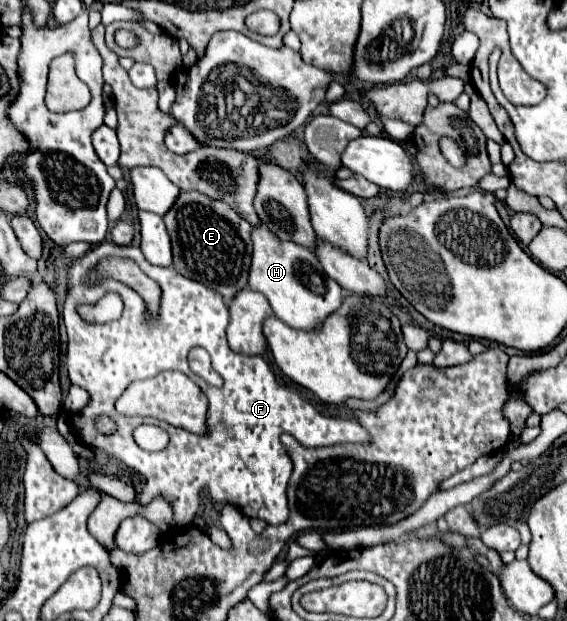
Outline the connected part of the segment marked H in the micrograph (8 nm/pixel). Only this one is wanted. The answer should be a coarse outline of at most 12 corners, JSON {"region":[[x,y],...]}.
{"region":[[252,229],[248,285],[288,327],[316,327],[342,287],[316,255]]}

